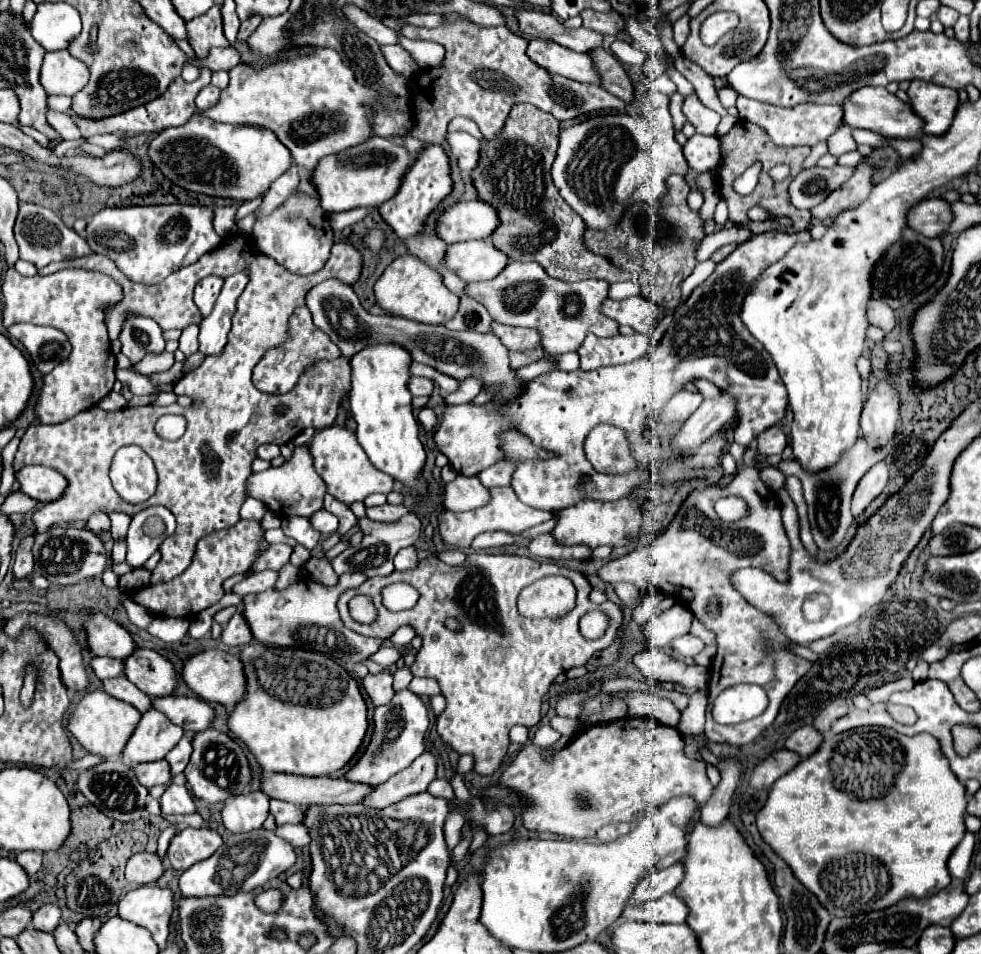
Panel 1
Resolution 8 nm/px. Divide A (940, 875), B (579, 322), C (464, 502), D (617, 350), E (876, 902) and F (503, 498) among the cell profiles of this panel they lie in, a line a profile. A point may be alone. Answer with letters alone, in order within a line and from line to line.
A E
B
C
D
F

